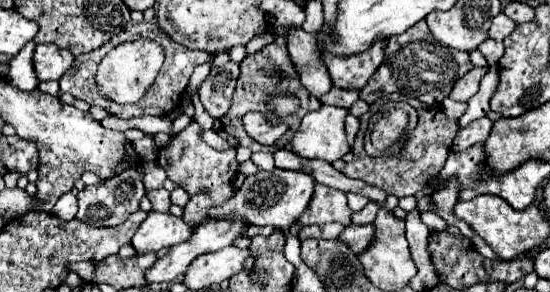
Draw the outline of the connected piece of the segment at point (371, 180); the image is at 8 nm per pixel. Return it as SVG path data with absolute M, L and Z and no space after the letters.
M419 102L415 108L419 114L419 122L411 130L407 140L403 142L403 150L399 156L387 156L387 154L377 156L377 158L367 156L367 152L363 150L363 130L359 130L355 144L353 144L355 158L341 170L341 174L349 176L349 178L359 178L371 186L379 186L387 194L395 194L399 198L421 192L421 188L425 188L429 178L435 176L443 168L443 164L451 152L451 142L459 130L459 122L447 118L439 106L425 106Z

